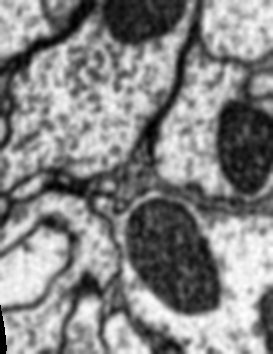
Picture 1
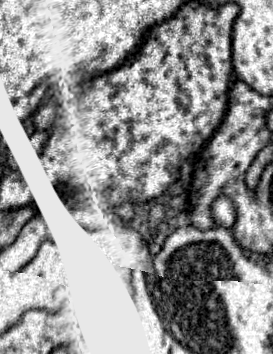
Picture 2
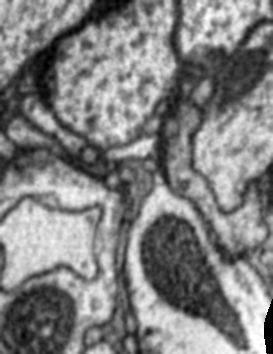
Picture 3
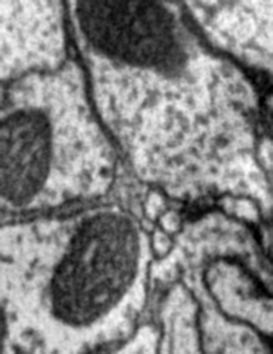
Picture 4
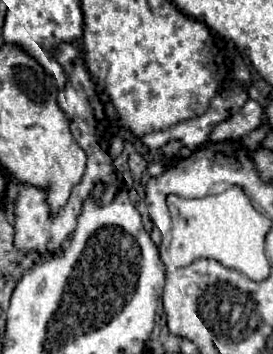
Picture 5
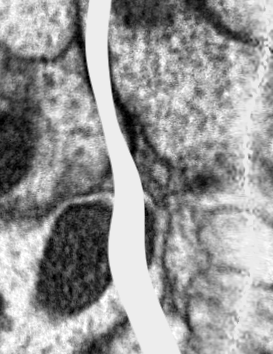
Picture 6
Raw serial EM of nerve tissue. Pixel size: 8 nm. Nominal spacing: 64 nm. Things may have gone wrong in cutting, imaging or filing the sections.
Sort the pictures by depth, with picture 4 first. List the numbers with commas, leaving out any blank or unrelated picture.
4, 1, 6, 2, 5, 3

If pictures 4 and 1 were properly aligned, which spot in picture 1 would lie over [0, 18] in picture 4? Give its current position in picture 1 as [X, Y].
[268, 4]

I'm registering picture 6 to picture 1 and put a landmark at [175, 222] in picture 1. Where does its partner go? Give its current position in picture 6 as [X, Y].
[76, 224]

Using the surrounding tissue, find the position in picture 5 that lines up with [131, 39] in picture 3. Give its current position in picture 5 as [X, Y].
[133, 24]

